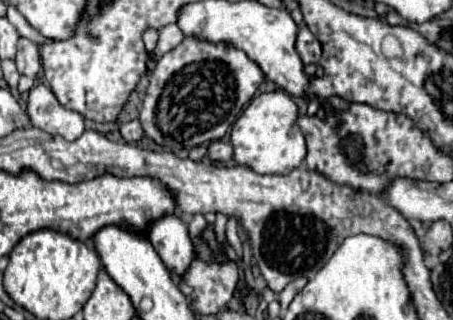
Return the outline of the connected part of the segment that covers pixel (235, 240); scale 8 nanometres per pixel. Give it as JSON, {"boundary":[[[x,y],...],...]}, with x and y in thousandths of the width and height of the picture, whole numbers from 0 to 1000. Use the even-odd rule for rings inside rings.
{"boundary":[[[510,678],[499,703],[497,722],[503,759],[517,775],[523,797],[532,806],[536,791],[534,756],[525,738],[525,688]]]}

